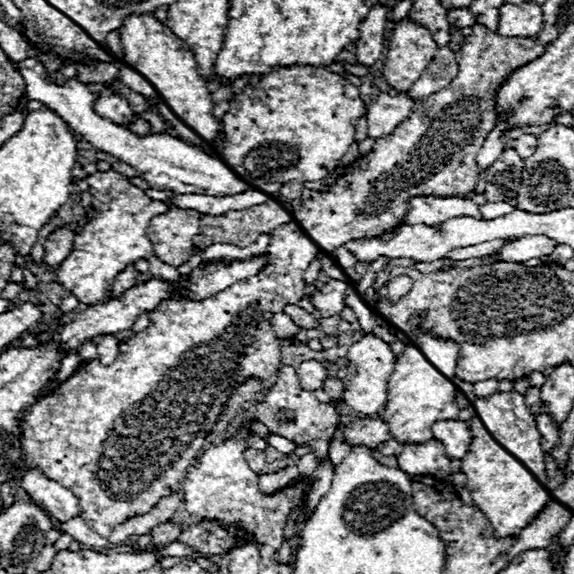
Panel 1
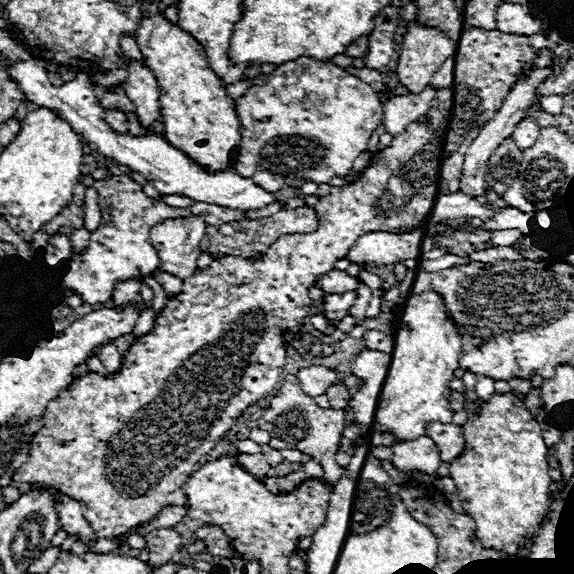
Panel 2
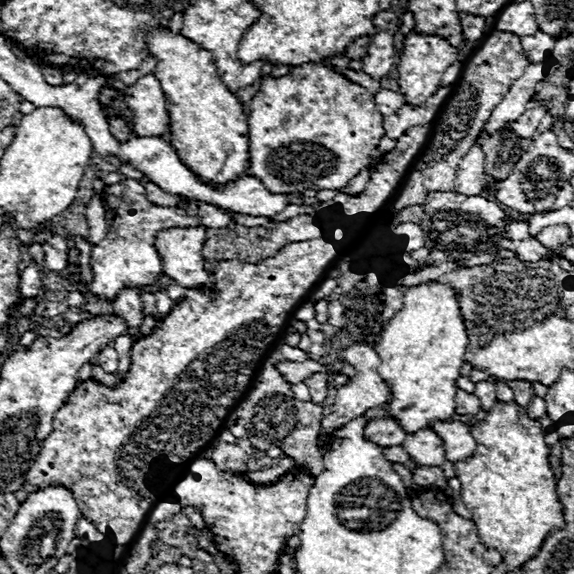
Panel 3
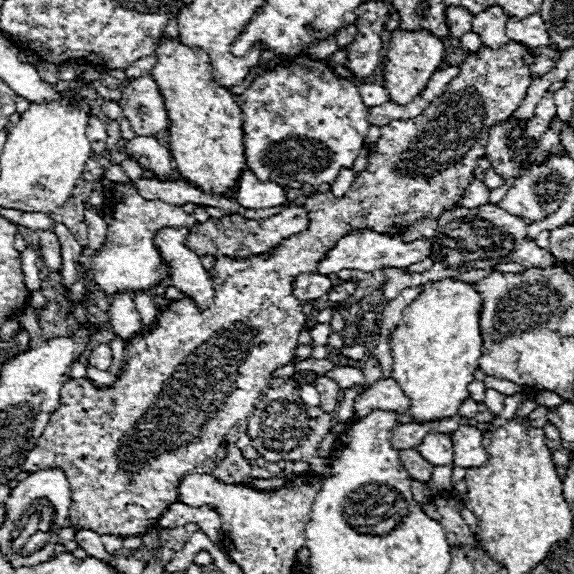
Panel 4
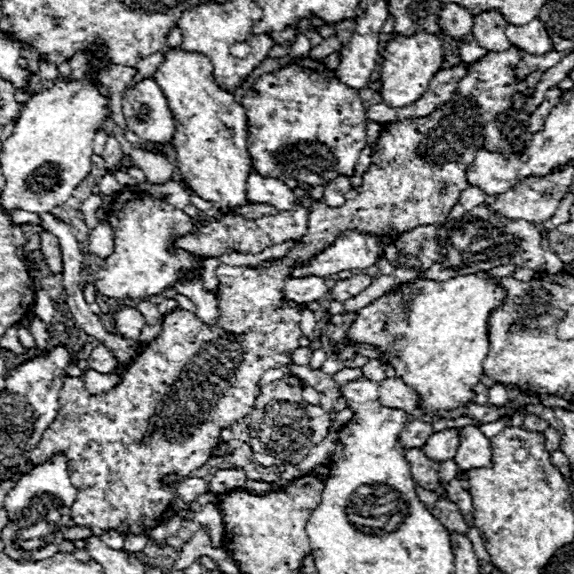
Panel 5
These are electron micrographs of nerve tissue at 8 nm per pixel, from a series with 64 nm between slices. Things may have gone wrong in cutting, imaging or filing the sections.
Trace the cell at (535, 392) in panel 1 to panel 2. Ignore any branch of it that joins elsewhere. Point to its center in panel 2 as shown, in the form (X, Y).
(533, 402)

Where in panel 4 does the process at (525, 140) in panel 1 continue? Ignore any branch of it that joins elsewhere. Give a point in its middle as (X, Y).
(546, 113)

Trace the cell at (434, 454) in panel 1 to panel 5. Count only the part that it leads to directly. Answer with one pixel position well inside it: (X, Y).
(442, 447)

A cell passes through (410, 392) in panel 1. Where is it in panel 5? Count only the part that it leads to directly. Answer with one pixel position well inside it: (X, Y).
(437, 333)

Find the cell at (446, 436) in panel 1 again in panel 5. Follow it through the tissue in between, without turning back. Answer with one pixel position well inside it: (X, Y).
(475, 452)

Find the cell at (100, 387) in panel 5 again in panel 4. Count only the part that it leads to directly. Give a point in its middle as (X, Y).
(102, 379)

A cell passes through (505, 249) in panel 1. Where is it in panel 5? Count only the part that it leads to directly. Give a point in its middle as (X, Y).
(568, 240)

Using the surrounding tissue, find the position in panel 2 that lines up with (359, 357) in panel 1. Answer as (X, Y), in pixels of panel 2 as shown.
(363, 365)

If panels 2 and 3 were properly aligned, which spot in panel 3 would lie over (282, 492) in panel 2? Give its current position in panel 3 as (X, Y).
(265, 485)

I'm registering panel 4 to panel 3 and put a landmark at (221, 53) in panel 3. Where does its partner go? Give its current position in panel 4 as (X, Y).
(213, 48)

